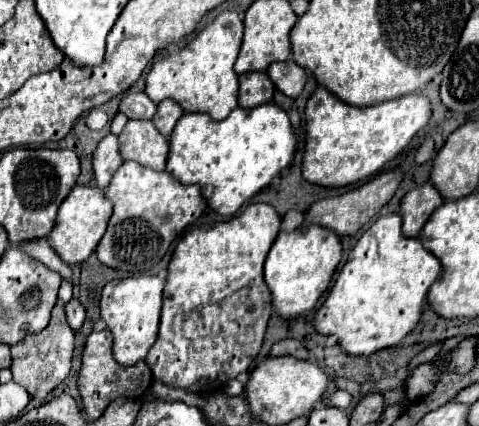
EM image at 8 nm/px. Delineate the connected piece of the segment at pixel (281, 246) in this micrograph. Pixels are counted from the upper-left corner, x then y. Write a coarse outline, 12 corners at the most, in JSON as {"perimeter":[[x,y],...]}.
{"perimeter":[[280,232],[264,264],[272,308],[300,318],[328,290],[340,238]]}

